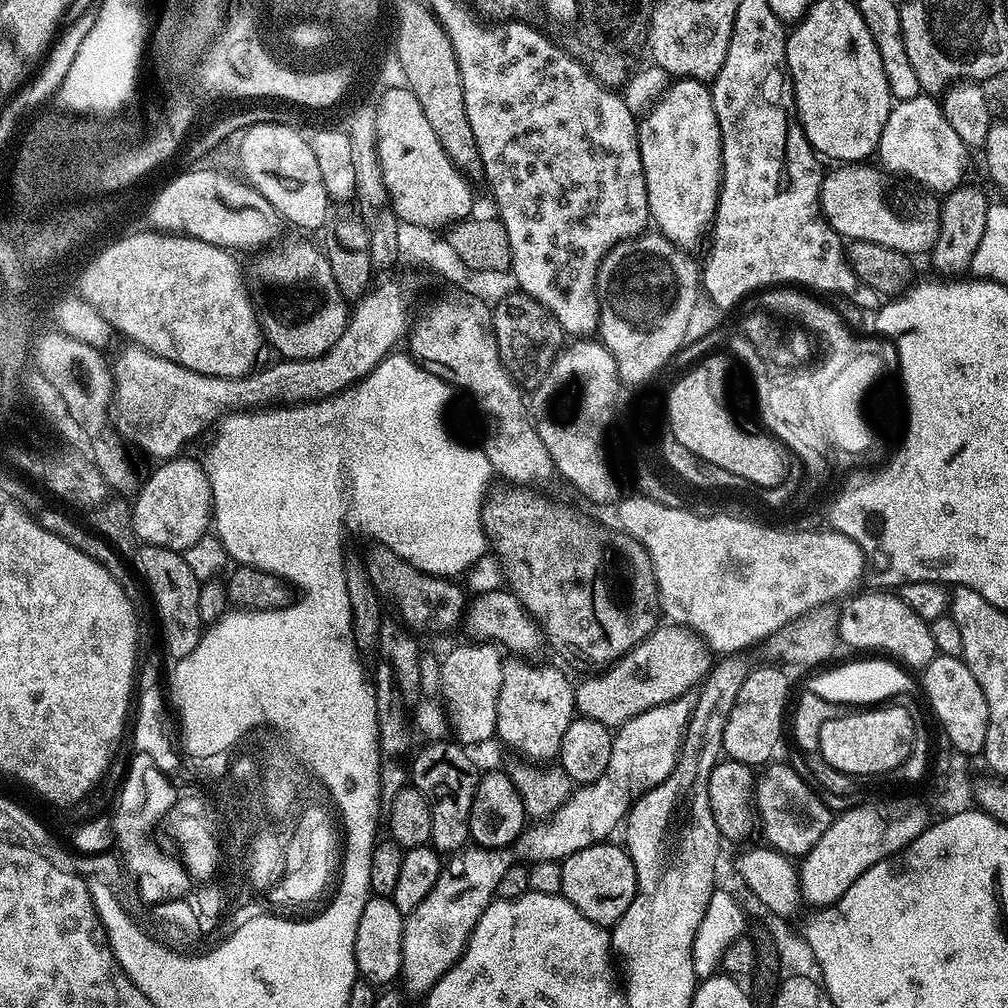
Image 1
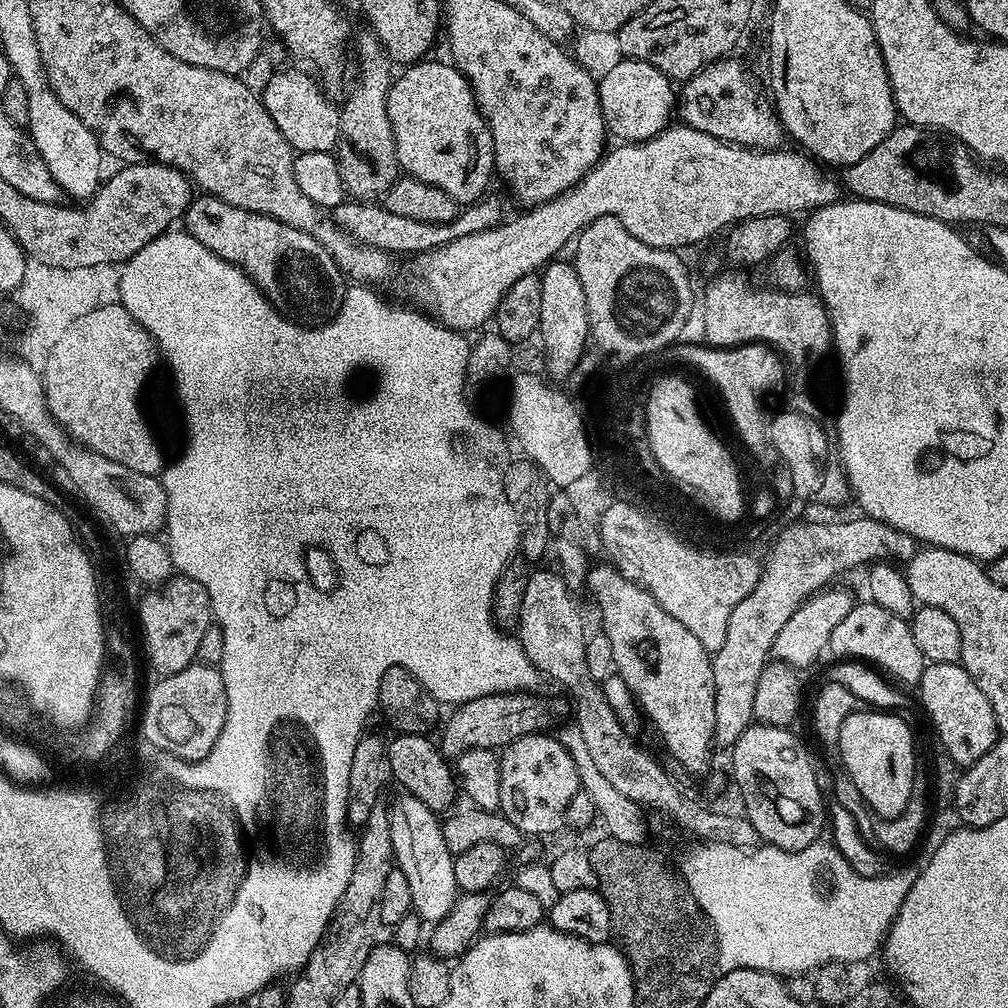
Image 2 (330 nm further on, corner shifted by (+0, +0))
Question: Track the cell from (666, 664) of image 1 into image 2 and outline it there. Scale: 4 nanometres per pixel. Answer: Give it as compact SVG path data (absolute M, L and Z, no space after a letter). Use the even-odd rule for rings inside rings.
M527 691L499 692L474 698L451 709L452 717L443 721L438 747L446 758L457 758L469 749L482 747L503 750L520 736L539 733L544 724L544 708Z

